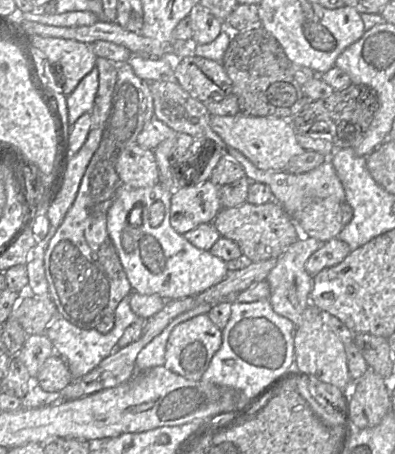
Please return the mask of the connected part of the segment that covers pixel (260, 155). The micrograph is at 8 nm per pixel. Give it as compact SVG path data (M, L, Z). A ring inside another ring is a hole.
M239 112L232 116L212 115L210 125L225 144L241 152L259 169L285 170L290 159L306 151L299 145L296 129L287 119L244 115Z

